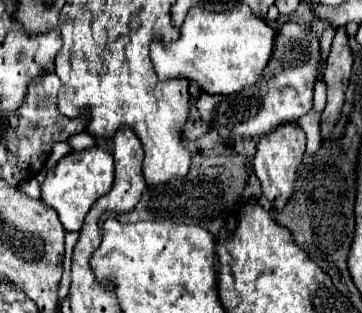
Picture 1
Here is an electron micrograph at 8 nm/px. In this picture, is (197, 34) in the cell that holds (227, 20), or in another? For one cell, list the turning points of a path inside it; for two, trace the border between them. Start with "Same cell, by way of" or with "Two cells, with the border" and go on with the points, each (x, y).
Same cell, by way of (215, 37)

